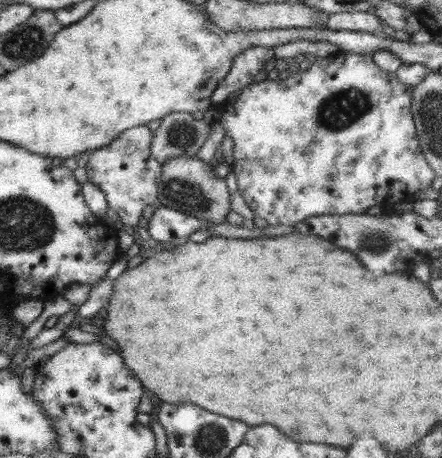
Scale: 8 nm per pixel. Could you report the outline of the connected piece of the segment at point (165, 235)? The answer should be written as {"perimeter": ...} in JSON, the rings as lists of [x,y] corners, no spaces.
{"perimeter":[[[158,205],[147,225],[147,231],[158,242],[170,246],[177,242],[187,241],[192,233],[211,224],[172,207]]]}

